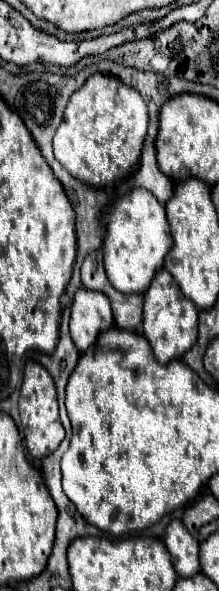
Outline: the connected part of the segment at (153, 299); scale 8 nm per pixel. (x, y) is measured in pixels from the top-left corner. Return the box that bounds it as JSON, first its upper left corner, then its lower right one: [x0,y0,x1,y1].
[144,269,198,365]

